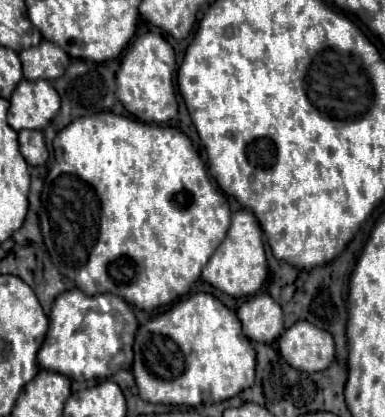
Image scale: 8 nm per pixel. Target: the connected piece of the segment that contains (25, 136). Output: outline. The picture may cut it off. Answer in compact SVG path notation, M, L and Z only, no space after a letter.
M29 129L19 131L19 149L25 161L33 167L43 165L49 159L49 151L45 147L41 131L29 131Z

